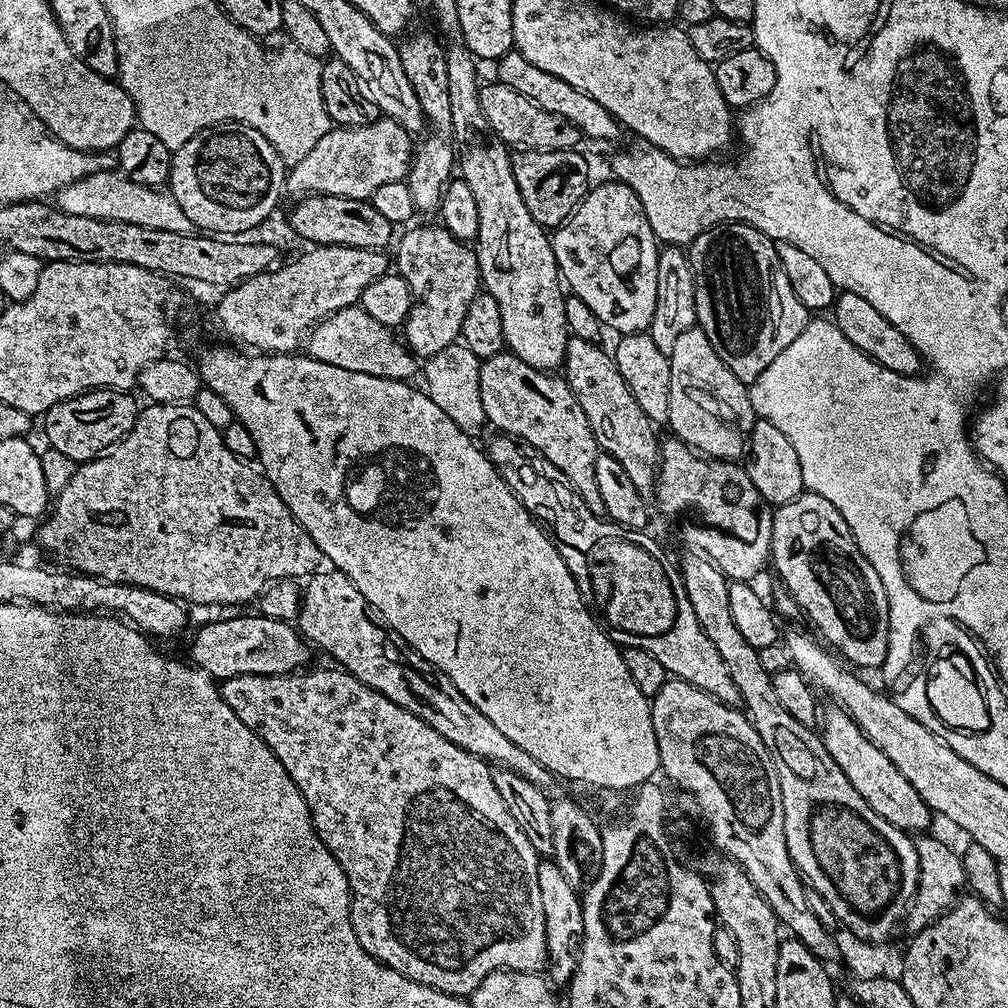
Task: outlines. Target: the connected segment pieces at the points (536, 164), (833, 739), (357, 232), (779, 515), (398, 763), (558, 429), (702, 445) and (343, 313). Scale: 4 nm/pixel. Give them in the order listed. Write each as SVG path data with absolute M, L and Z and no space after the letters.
M519 149L512 157L512 169L519 194L534 220L545 229L560 227L583 200L589 189L588 164L575 149L545 152L543 149Z
M832 706L825 716L823 713L818 728L830 758L838 762L850 786L854 786L854 790L858 790L858 794L866 798L866 806L870 806L874 814L882 814L886 822L896 828L903 828L909 834L924 834L931 829L928 827L934 819L932 809L918 794L918 790L914 790L914 786L906 782L902 770L898 770L898 766L894 766L894 762L890 762L890 758L886 758L886 754L882 754L882 750L874 746L874 742L870 742L870 738L853 722L849 712L839 706Z
M304 194L297 200L300 201L288 212L288 224L302 239L309 240L309 245L337 244L384 250L389 247L388 243L393 243L394 225L384 215L378 214L369 201L323 194Z
M805 490L773 511L770 564L773 569L776 567L776 572L780 575L779 583L796 599L801 613L805 617L808 615L809 622L821 632L819 635L825 645L835 649L849 665L857 664L852 665L857 669L879 669L883 665L888 649L886 590L882 586L882 578L878 578L878 570L874 570L862 550L858 550L858 542L850 526L846 526L846 518L842 518L842 514L834 510L828 499L817 492Z
M335 667L332 668L316 668L313 672L308 672L309 670L283 672L277 676L255 676L254 674L235 676L223 681L219 685L219 689L220 696L228 703L230 710L234 710L234 714L238 714L238 718L242 718L242 722L246 722L246 726L250 726L250 730L254 730L254 734L261 736L266 742L266 746L270 746L270 750L276 755L278 762L282 762L286 774L290 774L290 778L295 782L298 790L304 796L304 800L307 802L308 809L312 815L312 825L316 827L316 832L322 838L322 842L332 851L334 858L340 863L348 879L348 890L352 893L352 925L358 934L360 945L375 960L379 960L387 968L393 968L398 974L402 974L414 982L436 988L438 991L445 992L451 996L471 997L479 984L492 972L507 970L509 972L543 973L548 962L548 951L546 950L546 914L542 914L542 894L538 890L538 866L540 865L541 857L537 856L534 846L530 846L530 838L526 838L526 834L522 834L522 826L518 826L518 822L514 822L514 814L510 814L510 810L498 790L496 777L489 761L482 760L480 757L462 750L462 746L454 746L454 742L442 738L442 734L438 734L438 730L431 728L426 722L422 722L422 718L410 714L410 710L402 710L402 706L390 702L390 698L378 694L373 688L366 686L358 678L354 678L349 674L349 672L337 670Z
M503 350L481 363L480 393L484 419L491 427L493 424L501 433L515 436L517 440L538 449L546 459L554 462L554 466L558 466L558 470L562 470L562 474L566 474L568 483L586 502L588 509L596 516L604 516L602 494L598 494L598 482L594 479L594 462L598 455L596 439L590 430L590 422L586 422L586 414L582 414L582 406L578 406L578 398L574 398L563 375L530 366L513 352Z
M693 326L682 332L675 339L674 348L668 354L670 362L670 410L667 427L673 428L675 439L684 441L689 448L708 458L735 461L746 452L748 437L752 435L754 413L749 389L718 358L714 346L710 346L710 338L699 326Z
M352 305L324 317L309 333L307 353L328 365L340 366L354 373L368 373L387 380L407 381L417 375L418 362L407 345L384 324L374 320L359 305Z

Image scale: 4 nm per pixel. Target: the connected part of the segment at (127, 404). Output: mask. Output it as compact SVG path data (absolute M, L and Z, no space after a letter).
M93 388L50 406L42 416L47 447L66 454L66 458L73 462L93 460L95 456L107 452L112 445L119 444L134 426L138 403L132 394L128 390Z

